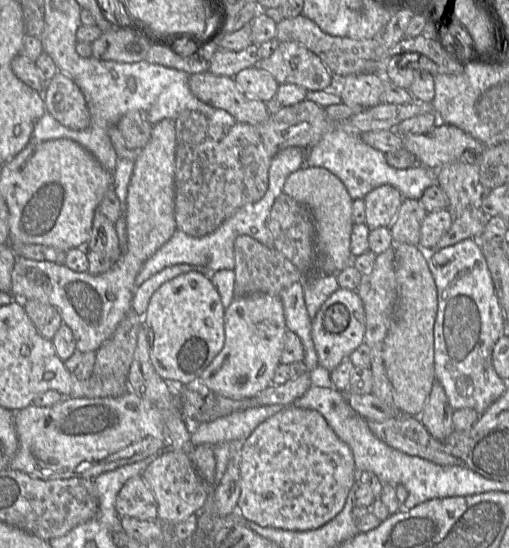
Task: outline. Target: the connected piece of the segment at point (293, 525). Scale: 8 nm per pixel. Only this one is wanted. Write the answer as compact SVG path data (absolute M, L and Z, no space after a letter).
M286 406L259 424L245 439L240 451L240 496L236 512L261 527L303 532L318 529L343 509L356 481L353 454L315 410Z

